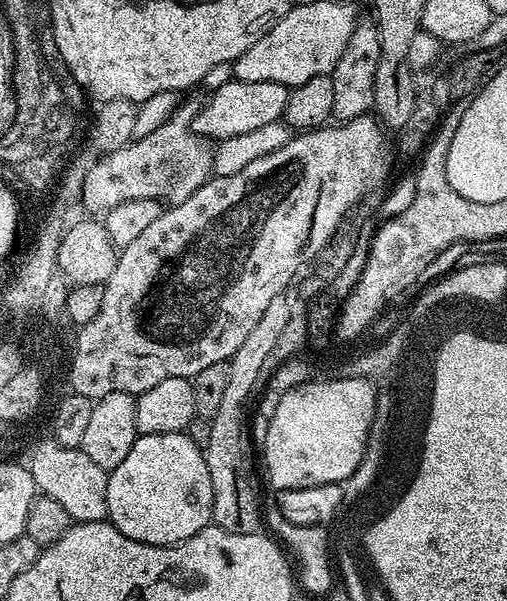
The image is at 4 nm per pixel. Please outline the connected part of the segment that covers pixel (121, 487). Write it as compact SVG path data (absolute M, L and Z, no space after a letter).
M176 431L175 433L138 435L135 445L131 445L131 453L127 453L127 457L123 457L123 462L115 465L115 469L108 472L108 476L108 522L113 523L115 529L123 533L123 537L131 537L131 541L170 547L195 537L195 533L210 526L213 518L211 473L207 469L204 450L197 447L187 433Z

